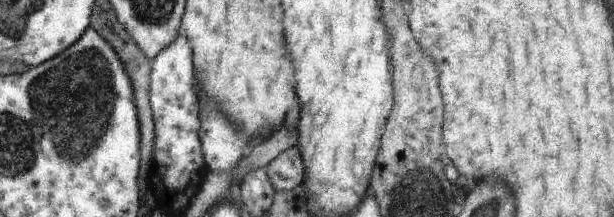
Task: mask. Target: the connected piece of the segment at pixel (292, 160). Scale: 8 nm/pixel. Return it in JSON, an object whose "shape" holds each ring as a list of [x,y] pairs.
{"shape":[[[297,146],[285,149],[267,166],[267,174],[275,191],[293,190],[304,182],[304,164]]]}

